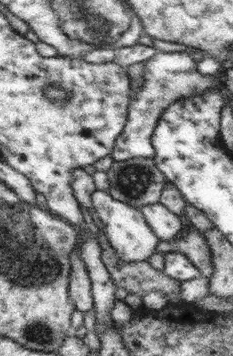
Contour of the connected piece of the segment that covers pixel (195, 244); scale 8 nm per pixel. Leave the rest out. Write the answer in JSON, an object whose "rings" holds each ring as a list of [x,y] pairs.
{"rings":[[[187,228],[177,238],[169,241],[160,240],[155,252],[162,254],[169,252],[181,252],[200,270],[200,274],[211,277],[213,266],[211,266],[212,253],[207,241],[199,229]]]}

